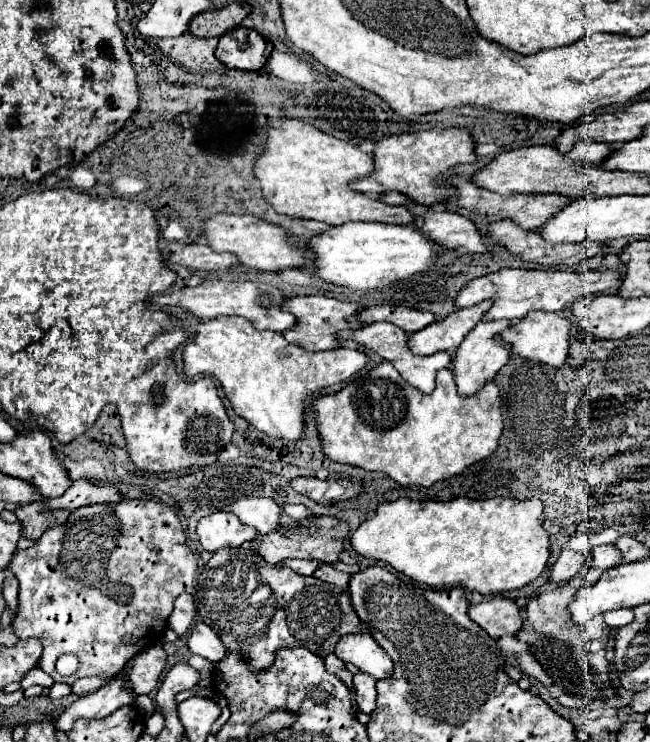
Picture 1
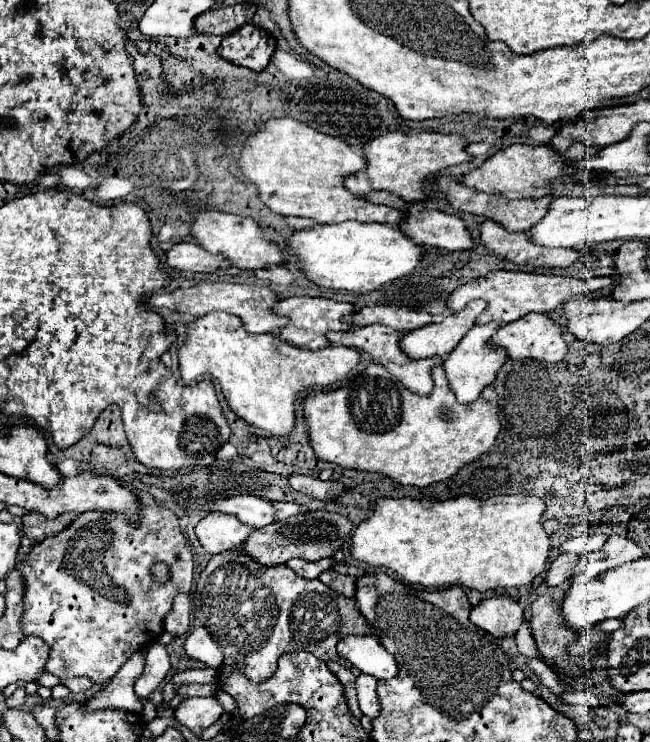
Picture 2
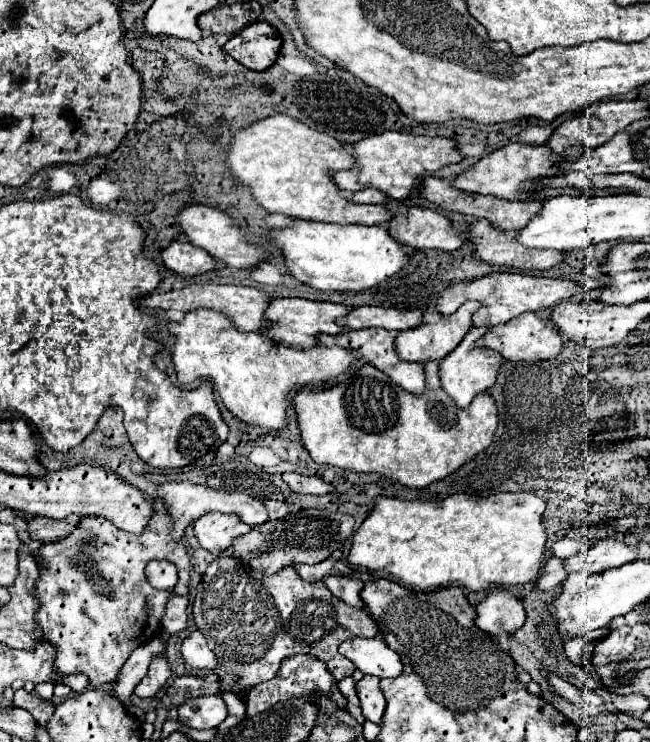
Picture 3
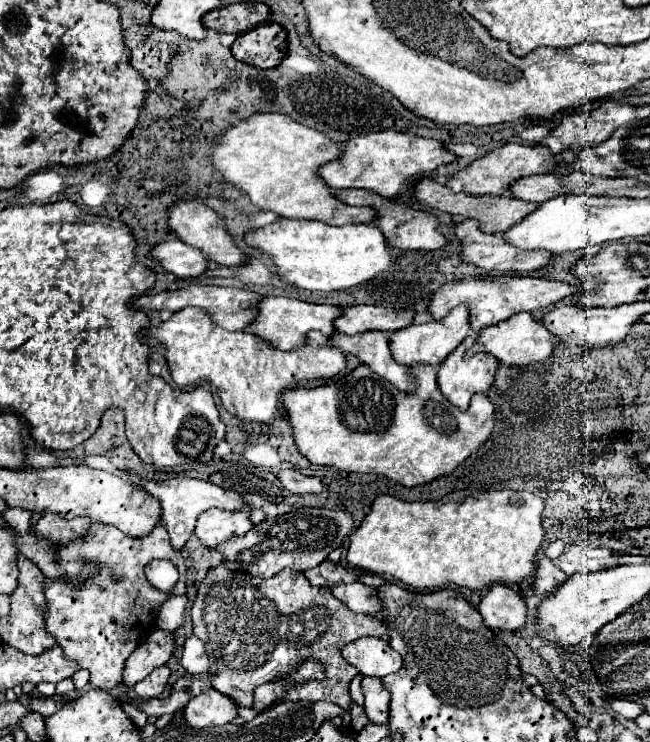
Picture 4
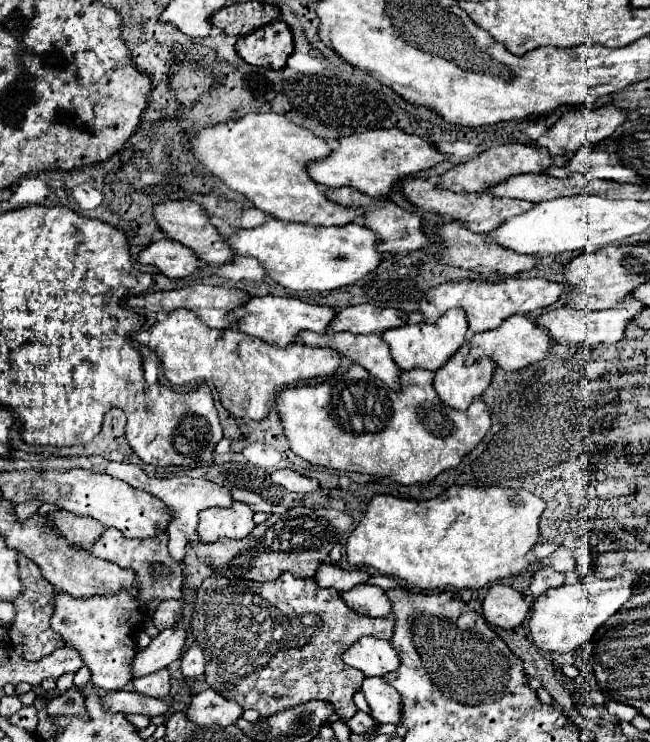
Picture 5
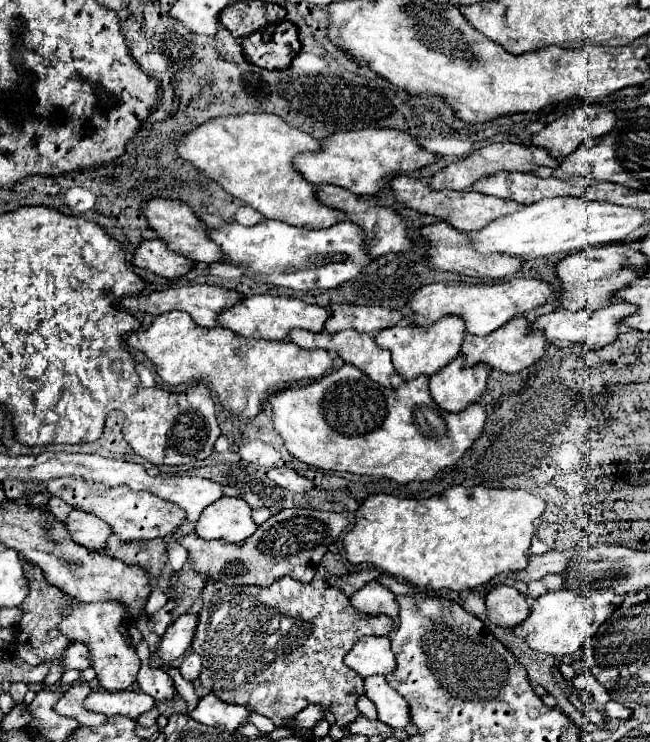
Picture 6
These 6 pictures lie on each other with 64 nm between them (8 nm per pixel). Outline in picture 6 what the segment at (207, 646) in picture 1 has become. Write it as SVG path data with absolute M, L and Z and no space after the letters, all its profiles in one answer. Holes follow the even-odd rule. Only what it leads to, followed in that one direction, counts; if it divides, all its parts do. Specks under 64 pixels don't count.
M190 652L190 656L186 656L182 660L182 664L180 664L180 674L184 676L184 680L190 680L190 682L196 680L198 674L200 674L200 664L202 664L200 656L196 656L194 652Z

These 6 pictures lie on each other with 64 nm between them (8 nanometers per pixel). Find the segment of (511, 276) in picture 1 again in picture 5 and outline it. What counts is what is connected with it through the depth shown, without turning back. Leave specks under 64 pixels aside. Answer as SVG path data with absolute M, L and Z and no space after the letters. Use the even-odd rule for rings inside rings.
M504 278L500 282L446 282L436 288L430 288L420 300L418 310L424 316L424 324L434 324L450 308L462 308L466 312L468 328L472 332L486 332L498 328L506 318L514 314L528 314L536 308L546 308L554 304L564 290L564 284L548 282L544 278Z

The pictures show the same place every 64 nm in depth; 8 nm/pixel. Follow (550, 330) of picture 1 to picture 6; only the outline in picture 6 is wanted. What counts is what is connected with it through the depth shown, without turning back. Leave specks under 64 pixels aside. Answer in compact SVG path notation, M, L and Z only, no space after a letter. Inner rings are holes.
M512 318L508 324L504 324L502 328L498 328L496 332L488 334L488 336L466 334L464 342L462 342L462 354L464 354L464 360L468 366L482 362L482 364L490 366L492 370L516 374L516 372L532 366L534 362L538 362L544 356L546 346L548 346L548 342L544 340L544 334L540 330L532 330L532 326L526 318Z

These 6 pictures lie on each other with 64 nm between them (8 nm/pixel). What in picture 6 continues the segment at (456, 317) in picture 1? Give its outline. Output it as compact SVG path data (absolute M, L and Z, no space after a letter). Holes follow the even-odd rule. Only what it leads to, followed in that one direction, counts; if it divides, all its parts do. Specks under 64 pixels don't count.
M446 316L438 320L436 324L428 328L418 328L418 326L392 326L384 328L384 332L378 332L374 336L376 346L390 350L392 354L392 364L394 370L404 378L404 380L414 380L416 376L432 376L440 368L444 368L452 358L460 354L460 344L464 340L464 322L456 316Z

